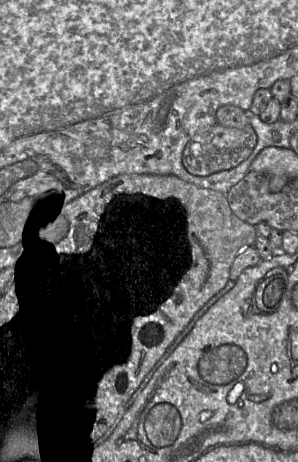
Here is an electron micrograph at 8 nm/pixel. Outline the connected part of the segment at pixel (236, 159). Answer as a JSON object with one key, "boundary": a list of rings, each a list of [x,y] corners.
{"boundary":[[[216,124],[191,139],[184,149],[182,163],[191,175],[206,177],[236,168],[249,158],[256,143],[256,134],[249,124],[244,128],[224,127]]]}

